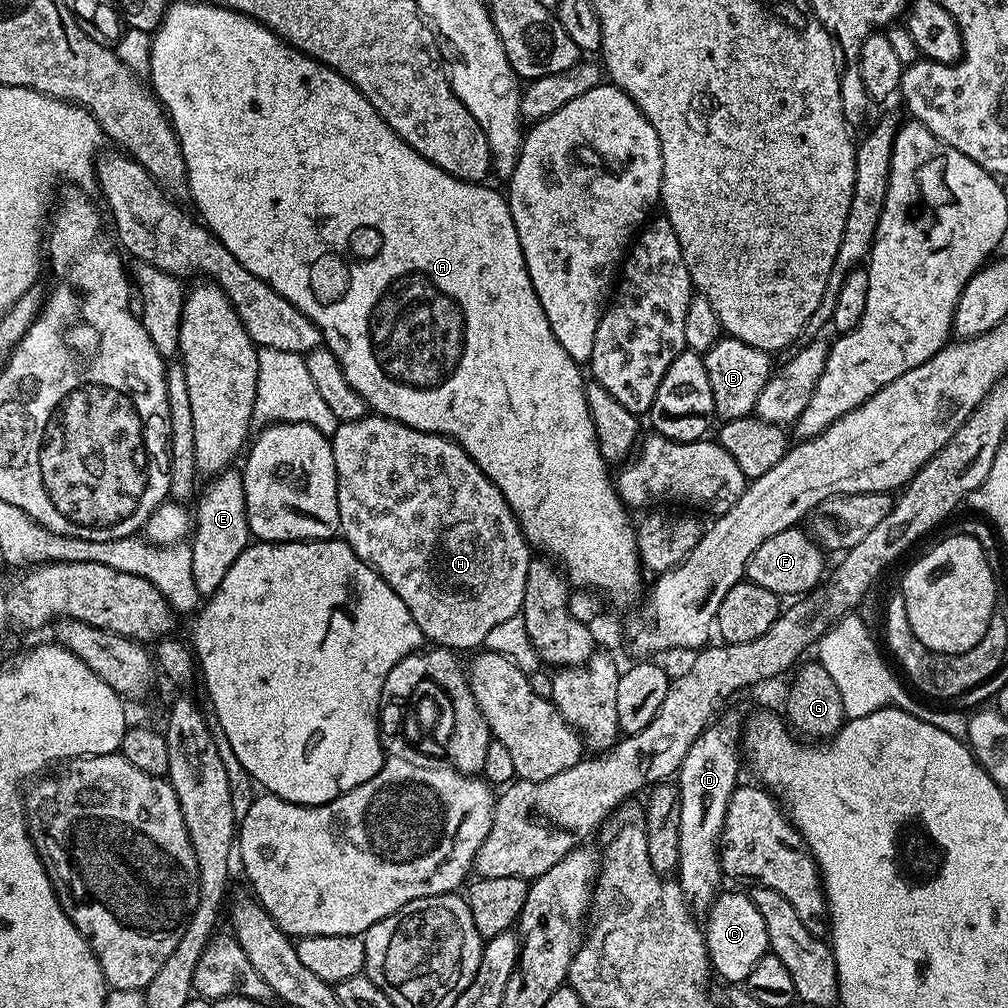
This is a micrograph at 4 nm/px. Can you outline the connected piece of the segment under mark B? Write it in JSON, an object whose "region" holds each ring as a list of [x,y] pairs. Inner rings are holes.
{"region":[[[725,335],[717,344],[710,346],[710,350],[703,353],[706,366],[706,378],[710,378],[710,394],[714,394],[714,410],[721,421],[737,420],[753,415],[756,411],[758,394],[762,394],[762,386],[774,375],[773,357],[769,353],[758,350],[741,340],[735,340],[733,336]]]}

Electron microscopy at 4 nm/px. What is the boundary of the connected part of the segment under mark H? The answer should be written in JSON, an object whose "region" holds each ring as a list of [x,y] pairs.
{"region":[[[366,414],[361,420],[346,420],[336,425],[335,434],[330,437],[332,442],[332,453],[334,454],[334,470],[336,471],[336,485],[338,486],[338,514],[340,515],[340,532],[345,544],[348,544],[362,558],[362,562],[370,565],[376,573],[382,577],[406,602],[414,622],[418,622],[418,630],[422,630],[425,641],[442,648],[461,650],[460,648],[472,648],[476,650],[484,643],[484,639],[490,630],[500,622],[508,618],[520,615],[522,598],[526,594],[526,570],[534,558],[530,551],[528,539],[525,538],[516,515],[510,510],[506,498],[482,474],[482,470],[462,450],[462,446],[456,443],[451,436],[439,436],[436,432],[423,432],[414,430],[397,420],[388,420],[385,416]]]}

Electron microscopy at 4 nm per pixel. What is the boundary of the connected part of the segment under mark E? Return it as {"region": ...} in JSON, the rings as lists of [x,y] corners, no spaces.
{"region":[[[225,470],[209,479],[195,501],[194,531],[190,536],[194,586],[201,597],[207,598],[216,592],[226,578],[226,570],[234,566],[234,558],[242,554],[250,543],[250,525],[246,514],[244,478],[239,471]]]}

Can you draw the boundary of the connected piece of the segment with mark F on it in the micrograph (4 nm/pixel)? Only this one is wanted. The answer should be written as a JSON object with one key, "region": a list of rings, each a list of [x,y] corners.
{"region":[[[803,527],[787,528],[782,530],[782,534],[774,534],[774,538],[766,538],[766,542],[762,542],[758,550],[754,550],[748,563],[746,578],[752,584],[766,586],[766,590],[770,590],[775,596],[788,595],[792,596],[788,598],[796,598],[801,594],[811,593],[821,583],[825,575],[823,555],[825,553],[820,545]]]}

